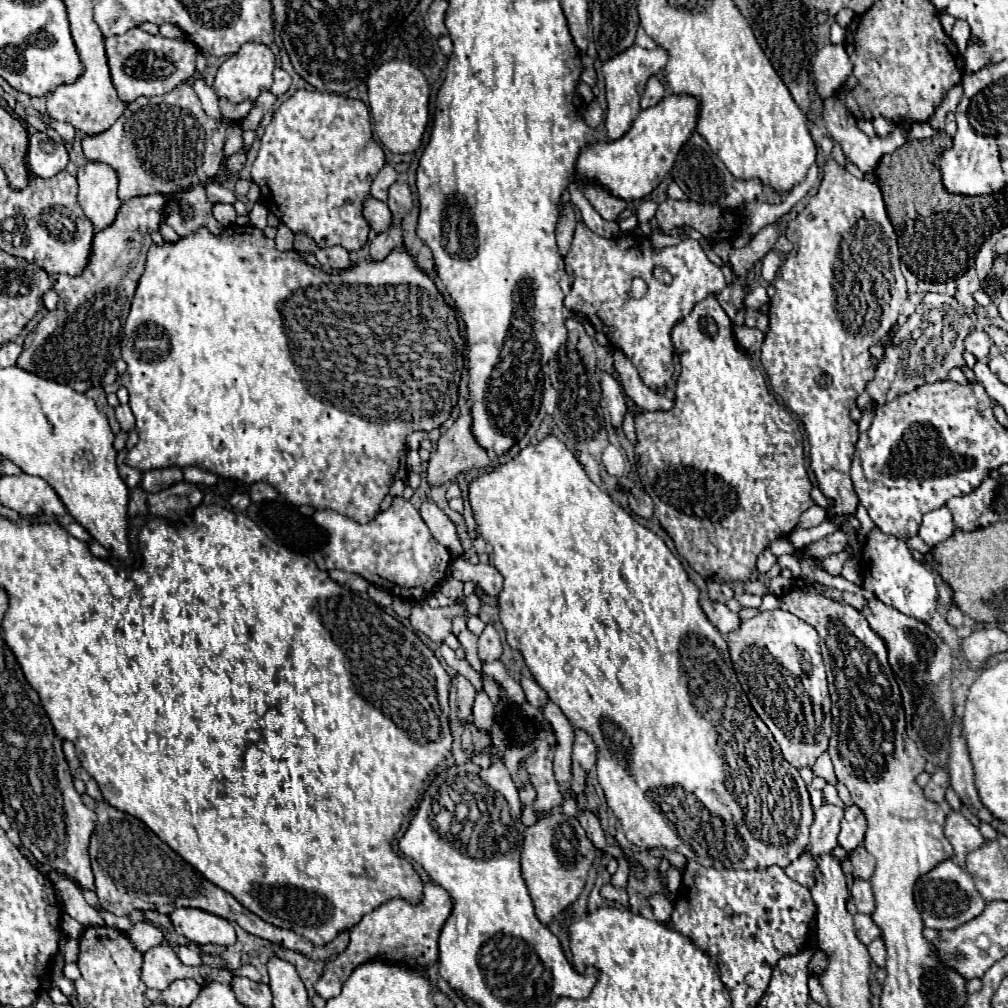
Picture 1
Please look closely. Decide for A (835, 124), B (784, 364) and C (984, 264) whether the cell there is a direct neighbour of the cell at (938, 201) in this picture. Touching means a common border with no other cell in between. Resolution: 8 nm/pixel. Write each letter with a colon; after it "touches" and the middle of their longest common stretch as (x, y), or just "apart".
A: touches (888, 153)
B: touches (893, 229)
C: touches (978, 251)

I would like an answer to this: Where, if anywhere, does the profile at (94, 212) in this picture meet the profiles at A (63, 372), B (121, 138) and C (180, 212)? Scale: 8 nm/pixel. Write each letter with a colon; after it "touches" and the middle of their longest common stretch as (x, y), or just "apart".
A: touches (113, 220)
B: touches (115, 173)
C: apart

